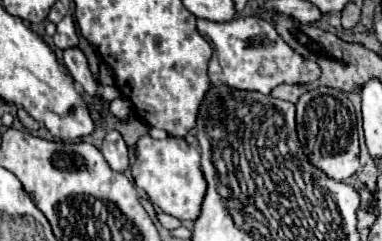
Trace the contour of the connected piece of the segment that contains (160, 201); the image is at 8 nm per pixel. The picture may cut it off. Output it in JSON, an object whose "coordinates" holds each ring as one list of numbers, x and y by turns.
{"coordinates":[[144,135,136,143,136,161,132,165,132,177,140,189,146,191,150,201,164,213,178,217,180,221,194,221,200,211,202,197,206,193,206,181,200,171,200,153,184,139,152,139]]}

